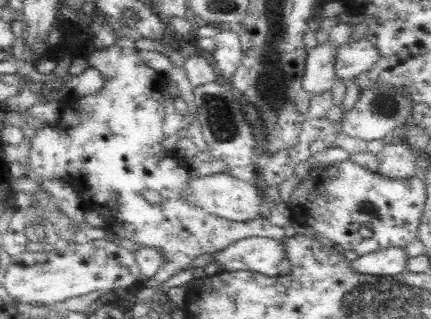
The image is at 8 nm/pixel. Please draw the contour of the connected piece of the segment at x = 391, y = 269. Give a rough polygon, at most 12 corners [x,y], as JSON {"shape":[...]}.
{"shape":[[390,247],[359,256],[360,274],[391,276],[404,272],[407,248]]}

